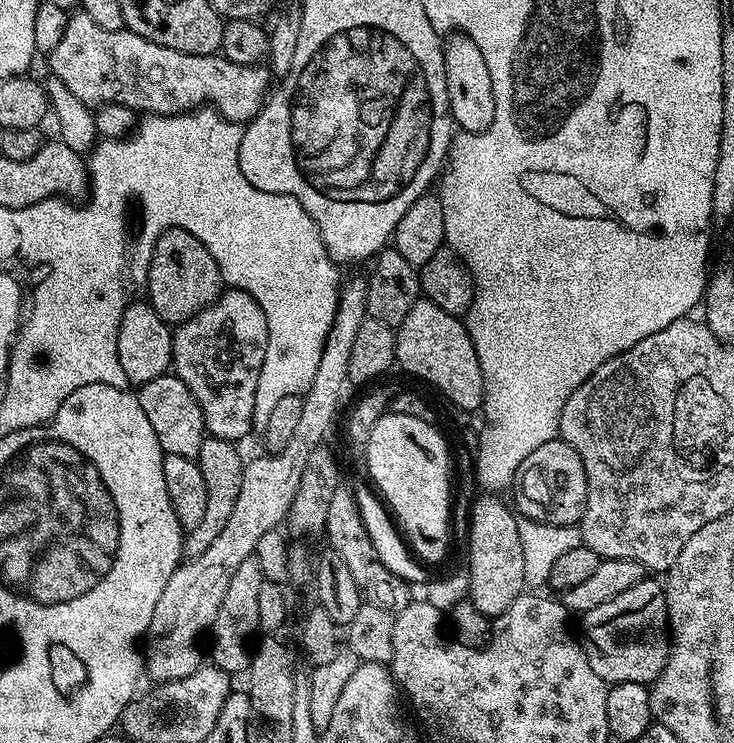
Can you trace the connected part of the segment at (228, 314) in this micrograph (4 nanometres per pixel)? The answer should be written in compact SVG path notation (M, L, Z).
M240 288L221 291L210 306L175 325L170 368L196 399L207 435L240 442L253 429L254 390L267 341L264 311Z

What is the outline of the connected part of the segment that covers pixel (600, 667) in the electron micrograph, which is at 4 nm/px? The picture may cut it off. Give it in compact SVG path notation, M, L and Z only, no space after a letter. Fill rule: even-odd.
M645 578L642 582L638 582L634 586L630 586L630 590L625 590L623 594L618 594L618 598L610 598L610 602L602 602L602 606L594 606L594 610L583 613L584 620L584 636L582 632L582 643L584 645L584 653L590 661L590 667L593 668L594 674L598 674L598 678L602 678L605 684L611 686L621 684L622 682L638 682L639 684L651 685L662 674L662 670L668 661L668 653L670 651L670 625L668 622L668 602L664 593L664 584L656 581L656 578Z

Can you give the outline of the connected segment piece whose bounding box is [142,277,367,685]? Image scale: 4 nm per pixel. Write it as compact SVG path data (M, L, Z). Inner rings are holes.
M363 277L343 281L337 297L335 318L327 332L314 381L302 398L302 413L297 428L284 449L263 454L257 460L249 459L245 463L238 499L234 502L234 510L230 510L226 526L222 526L219 531L218 538L214 538L214 542L210 542L210 547L202 550L198 558L185 559L176 567L174 574L170 574L170 582L166 582L166 590L162 590L158 606L154 606L154 618L150 618L146 643L142 648L147 679L149 676L157 685L186 678L201 667L200 639L203 636L205 639L211 629L234 570L238 570L242 562L253 559L258 538L262 538L262 534L277 531L287 521L290 502L298 490L306 458L314 449L321 447L322 438L336 416L342 392L351 389L348 362L358 327L367 317L366 288L367 281Z

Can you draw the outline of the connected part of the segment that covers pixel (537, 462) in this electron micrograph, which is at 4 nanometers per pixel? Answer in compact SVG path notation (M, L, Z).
M551 440L546 446L538 446L534 454L526 454L526 462L522 462L516 474L515 488L515 507L525 517L558 527L579 525L586 506L586 470L574 446L564 440Z

